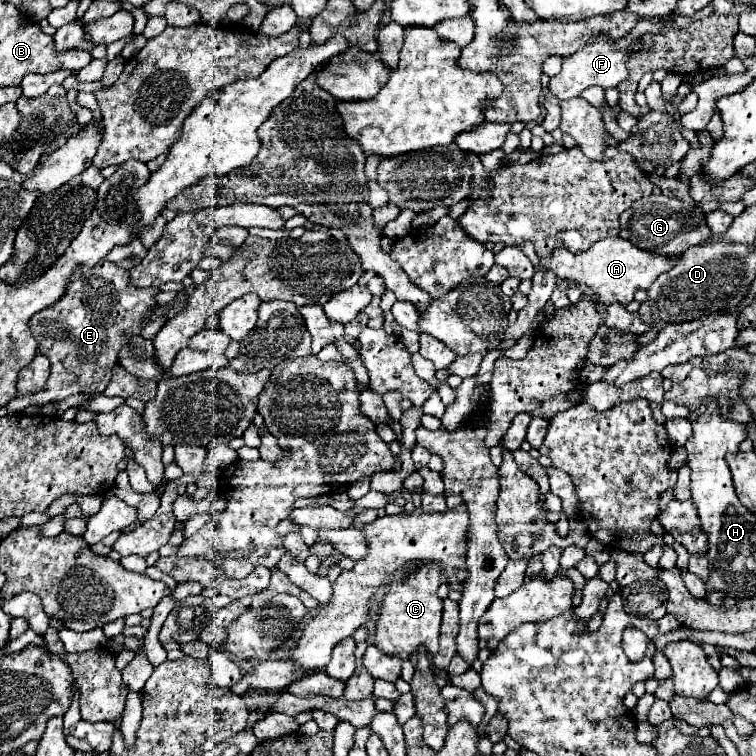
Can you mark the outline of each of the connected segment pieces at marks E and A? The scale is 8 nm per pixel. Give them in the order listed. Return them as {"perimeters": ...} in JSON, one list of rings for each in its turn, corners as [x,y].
{"perimeters":[[[[102,261],[102,263],[98,263],[98,267],[78,267],[78,271],[74,271],[74,279],[70,281],[70,291],[66,291],[66,295],[60,299],[60,303],[54,303],[54,307],[46,307],[46,311],[40,311],[38,315],[34,315],[34,319],[30,323],[32,335],[40,343],[38,353],[46,355],[52,363],[52,373],[46,383],[46,389],[34,393],[34,395],[16,396],[7,405],[8,415],[18,415],[28,406],[62,401],[62,399],[66,399],[70,395],[78,395],[78,393],[94,393],[94,395],[104,393],[104,389],[108,387],[108,383],[112,379],[112,369],[118,363],[118,351],[122,349],[126,339],[130,339],[132,335],[138,335],[142,331],[142,327],[146,325],[146,321],[142,317],[148,315],[156,307],[156,301],[154,301],[156,293],[158,293],[158,289],[154,289],[154,287],[150,287],[150,289],[134,287],[130,283],[130,273],[110,261]]],[[[606,237],[594,243],[588,251],[576,255],[566,249],[556,249],[548,259],[540,259],[540,267],[546,271],[554,271],[560,279],[572,281],[582,289],[594,291],[596,299],[604,305],[628,305],[630,301],[634,301],[634,293],[638,289],[648,289],[658,279],[658,275],[670,271],[674,263],[670,261],[670,257],[640,249],[622,237]]]]}

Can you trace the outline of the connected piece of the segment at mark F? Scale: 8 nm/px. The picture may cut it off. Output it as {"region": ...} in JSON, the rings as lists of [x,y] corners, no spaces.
{"region":[[[598,35],[586,47],[582,47],[578,53],[563,59],[560,73],[550,79],[550,91],[558,99],[572,99],[572,97],[578,97],[578,93],[590,85],[600,85],[604,89],[616,87],[620,81],[624,81],[628,77],[628,67],[626,67],[628,55],[638,53],[642,49],[642,45],[644,45],[642,39],[634,39],[628,47],[618,47],[616,41],[608,39],[606,35]]]}

